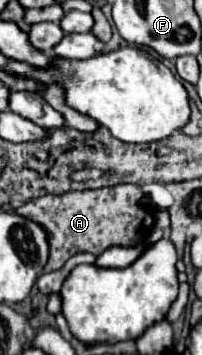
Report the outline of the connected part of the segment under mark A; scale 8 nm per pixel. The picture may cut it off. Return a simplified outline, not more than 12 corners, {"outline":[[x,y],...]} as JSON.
{"outline":[[134,184],[46,194],[18,214],[46,230],[44,272],[142,244],[154,210]]}

